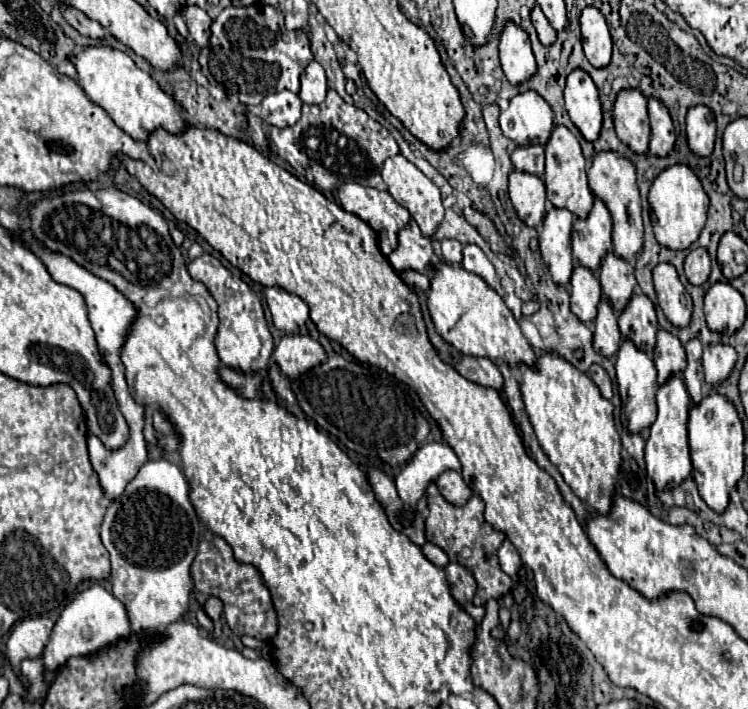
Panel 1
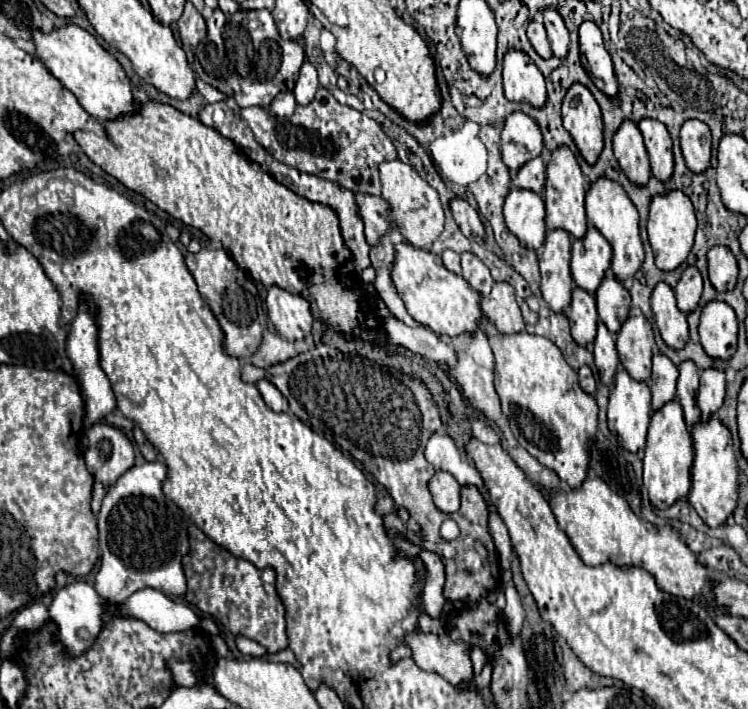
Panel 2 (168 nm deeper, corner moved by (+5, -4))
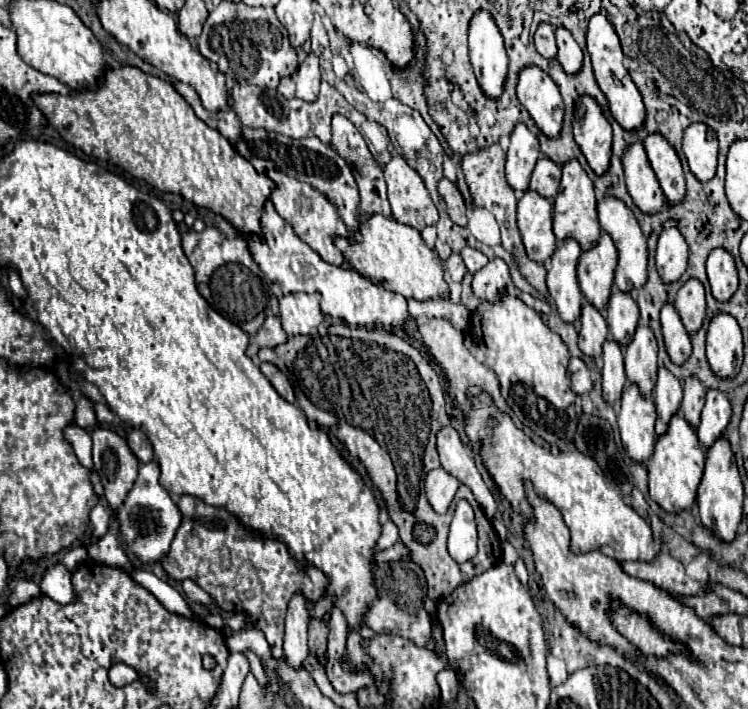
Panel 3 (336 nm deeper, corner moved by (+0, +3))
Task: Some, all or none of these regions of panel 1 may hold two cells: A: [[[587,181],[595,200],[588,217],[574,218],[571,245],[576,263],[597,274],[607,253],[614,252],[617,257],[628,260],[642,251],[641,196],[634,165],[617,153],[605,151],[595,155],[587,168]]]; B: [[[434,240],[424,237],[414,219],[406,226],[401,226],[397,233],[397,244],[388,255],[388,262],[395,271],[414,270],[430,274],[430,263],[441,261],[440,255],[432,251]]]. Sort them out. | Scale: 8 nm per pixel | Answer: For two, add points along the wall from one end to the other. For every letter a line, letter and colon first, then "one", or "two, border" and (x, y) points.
A: two, border (595, 198), (605, 206), (609, 213), (611, 219), (610, 238), (613, 251)
B: one

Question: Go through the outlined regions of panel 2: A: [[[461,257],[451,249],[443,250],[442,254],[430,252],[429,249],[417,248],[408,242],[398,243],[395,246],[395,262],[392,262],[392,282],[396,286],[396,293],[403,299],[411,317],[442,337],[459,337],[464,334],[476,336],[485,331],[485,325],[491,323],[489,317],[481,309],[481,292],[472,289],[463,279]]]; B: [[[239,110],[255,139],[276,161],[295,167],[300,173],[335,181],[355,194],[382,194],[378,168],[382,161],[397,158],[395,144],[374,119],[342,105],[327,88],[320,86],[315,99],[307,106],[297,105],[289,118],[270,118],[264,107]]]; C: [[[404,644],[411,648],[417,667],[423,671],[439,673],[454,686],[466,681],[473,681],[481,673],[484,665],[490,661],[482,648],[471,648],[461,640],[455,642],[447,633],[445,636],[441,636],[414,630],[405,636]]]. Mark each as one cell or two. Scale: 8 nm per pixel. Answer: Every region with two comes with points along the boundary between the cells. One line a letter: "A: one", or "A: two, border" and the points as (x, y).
A: two, border (440, 255), (442, 262), (450, 270), (460, 274)
B: one
C: two, border (472, 648), (470, 651), (470, 662), (472, 670), (477, 675)

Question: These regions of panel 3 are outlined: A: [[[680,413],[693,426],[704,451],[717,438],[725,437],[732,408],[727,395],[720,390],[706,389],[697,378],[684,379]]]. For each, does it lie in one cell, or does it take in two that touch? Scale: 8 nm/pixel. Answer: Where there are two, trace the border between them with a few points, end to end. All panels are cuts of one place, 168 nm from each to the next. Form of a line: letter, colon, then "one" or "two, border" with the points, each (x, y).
A: two, border (707, 389), (700, 412), (700, 420), (695, 428)

